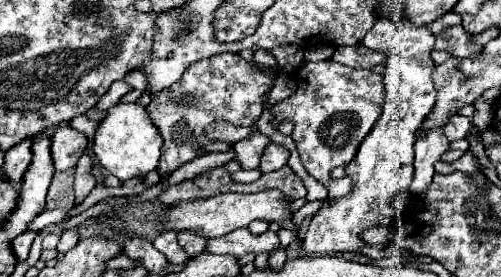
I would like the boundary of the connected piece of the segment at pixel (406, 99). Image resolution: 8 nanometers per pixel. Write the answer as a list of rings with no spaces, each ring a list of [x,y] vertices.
[[[380,18],[366,32],[362,44],[366,48],[386,52],[388,56],[384,70],[382,114],[362,140],[354,160],[344,166],[346,174],[352,178],[352,190],[342,198],[324,198],[322,208],[314,214],[302,240],[304,256],[358,252],[366,246],[362,240],[364,230],[392,224],[396,218],[394,200],[402,188],[410,188],[414,178],[416,130],[432,112],[436,102],[436,84],[432,80],[436,64],[430,56],[434,48],[434,34],[430,30],[410,22]]]

